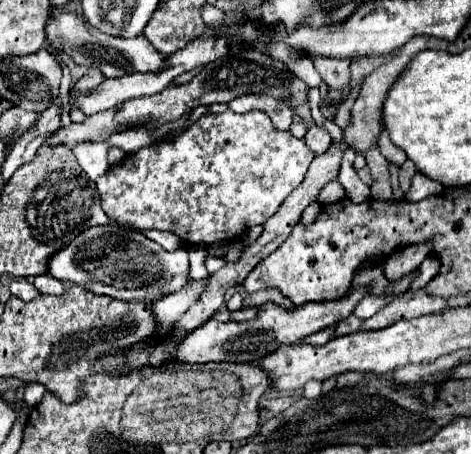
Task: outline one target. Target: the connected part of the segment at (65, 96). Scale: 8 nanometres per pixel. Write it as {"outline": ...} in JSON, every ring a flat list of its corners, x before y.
{"outline":[[60,62,61,69,62,69,62,79,61,79,61,85,59,90,59,98,62,100,62,102,67,102,69,100,69,90,71,88,72,78,70,69,65,63]]}

